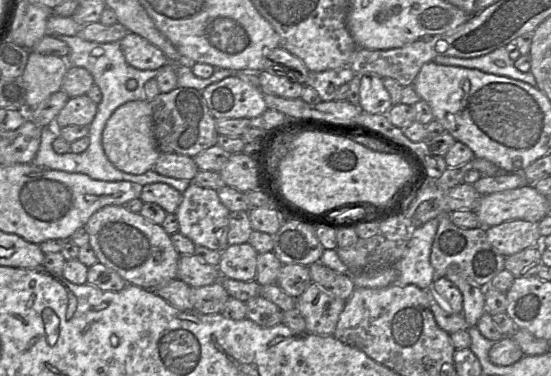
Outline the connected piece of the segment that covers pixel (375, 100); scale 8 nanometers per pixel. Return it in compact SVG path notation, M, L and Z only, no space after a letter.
M374 73L362 74L359 77L361 109L371 114L385 114L393 104L382 78Z

